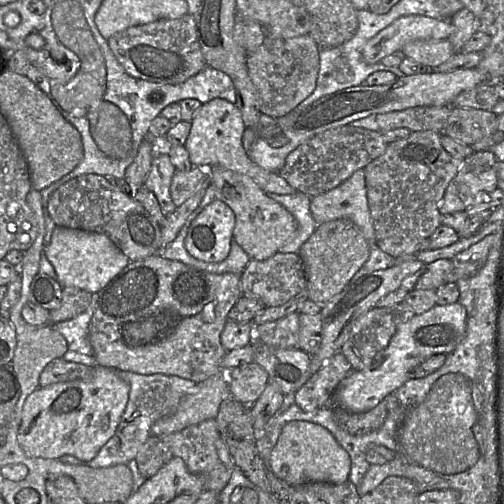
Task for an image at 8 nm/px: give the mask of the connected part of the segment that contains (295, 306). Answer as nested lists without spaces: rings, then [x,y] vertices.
[[[278,252],[266,260],[251,260],[241,274],[242,295],[258,299],[266,307],[254,317],[253,325],[273,322],[298,312],[302,303],[309,299],[306,285],[304,265],[298,253]]]

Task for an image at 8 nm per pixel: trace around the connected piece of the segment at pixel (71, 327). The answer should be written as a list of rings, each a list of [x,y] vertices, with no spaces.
[[[97,293],[92,295],[93,298],[90,305],[83,313],[71,320],[59,322],[53,325],[53,328],[65,338],[68,350],[85,355],[93,354],[89,340],[89,324],[96,307]]]

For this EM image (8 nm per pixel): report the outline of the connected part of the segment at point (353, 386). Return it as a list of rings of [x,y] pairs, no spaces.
[[[459,302],[435,305],[422,314],[415,314],[398,326],[388,346],[374,357],[369,367],[351,371],[339,383],[332,395],[332,404],[354,413],[373,409],[402,386],[409,379],[409,373],[420,363],[435,354],[451,353],[465,336],[466,320],[466,309]]]

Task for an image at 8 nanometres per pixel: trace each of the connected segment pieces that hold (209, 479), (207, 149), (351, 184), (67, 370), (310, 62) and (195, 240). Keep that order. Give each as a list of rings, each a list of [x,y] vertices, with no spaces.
[[[216,419],[205,420],[169,435],[150,436],[137,453],[137,467],[141,475],[149,479],[172,458],[179,457],[183,459],[190,472],[205,476],[206,491],[220,493],[228,484],[233,469],[226,468],[219,459],[216,449],[219,438]]]
[[[213,99],[202,104],[191,120],[191,131],[185,143],[190,161],[196,167],[204,169],[222,167],[246,175],[253,179],[266,193],[288,195],[296,192],[277,172],[268,171],[250,159],[243,146],[245,129],[241,111],[236,104],[225,99]]]
[[[363,169],[355,171],[337,187],[311,197],[310,211],[318,225],[338,219],[352,221],[365,239],[370,244],[375,244]]]
[[[63,358],[51,361],[40,374],[39,387],[46,387],[58,382],[74,380],[89,381],[94,375],[94,367],[68,362]]]
[[[265,37],[254,51],[247,52],[248,75],[258,92],[262,115],[281,117],[294,110],[315,89],[319,73],[319,47],[312,37]]]
[[[215,199],[191,223],[185,247],[194,258],[219,263],[230,253],[236,218],[233,210]]]

